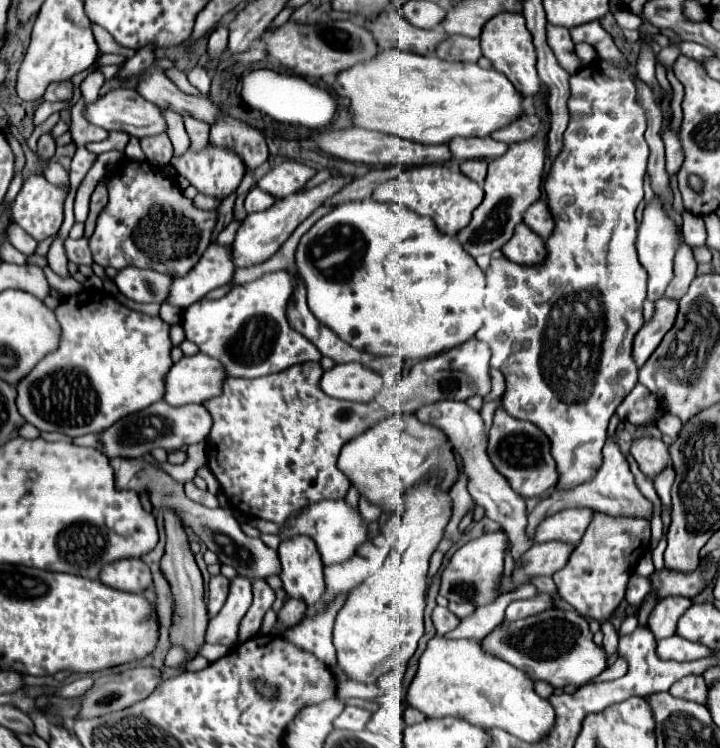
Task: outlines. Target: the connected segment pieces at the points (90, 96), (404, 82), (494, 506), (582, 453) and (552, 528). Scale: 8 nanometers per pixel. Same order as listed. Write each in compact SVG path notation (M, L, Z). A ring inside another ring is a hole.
M91 75L91 77L87 77L87 79L81 83L81 93L83 93L83 99L85 99L87 103L97 99L103 81L105 81L103 75Z
M399 49L381 51L375 59L339 73L333 89L339 95L351 99L353 123L357 127L427 145L443 145L455 137L489 137L493 131L499 131L499 127L507 127L513 123L513 119L521 119L527 113L523 107L525 97L513 89L511 81L503 73L495 69L481 69L477 63L443 61L435 55L411 55Z
M439 401L439 403L429 403L427 407L421 407L417 413L417 419L423 421L423 423L429 423L429 425L435 425L439 427L451 447L455 447L459 451L459 455L465 459L465 473L469 475L469 493L473 497L473 501L481 507L485 507L485 515L493 521L497 521L505 533L509 535L513 547L511 547L511 553L513 553L513 559L517 561L529 547L529 539L525 537L525 525L527 525L527 511L525 511L525 501L521 499L521 495L517 495L507 479L503 475L499 475L495 471L495 467L491 465L491 461L487 459L487 435L483 431L483 419L479 415L479 411L471 409L467 403L459 403L459 401Z
M595 59L593 63L581 67L581 71L577 71L571 79L571 97L569 97L569 127L563 135L563 149L561 153L555 157L551 171L547 175L547 179L543 181L543 189L547 195L547 205L549 211L555 219L555 229L551 233L551 237L545 241L547 247L547 257L545 261L537 263L537 265L519 265L513 261L507 261L505 257L499 259L491 259L489 271L487 275L487 287L485 287L485 323L481 327L481 331L475 335L479 341L485 341L491 347L491 367L499 369L505 377L505 393L501 399L501 407L515 419L523 419L523 421L531 421L535 423L551 441L551 455L557 463L557 471L559 471L559 483L557 489L571 489L577 487L577 483L587 483L587 479L595 477L595 471L599 467L599 463L603 463L603 455L601 449L607 441L607 423L611 419L611 415L615 413L617 405L629 395L629 391L635 387L637 383L637 365L631 357L631 347L633 347L633 337L637 335L637 331L643 327L645 319L643 319L643 301L647 299L647 271L643 269L643 265L637 259L637 251L635 251L635 241L637 241L637 219L635 219L635 209L643 199L643 175L647 169L647 157L649 157L649 147L643 139L645 133L645 115L643 111L637 107L635 103L635 85L619 71L615 69L611 63Z
M565 509L559 511L557 515L545 519L537 527L535 543L545 543L545 541L565 541L573 547L579 545L585 529L589 527L595 511L593 509Z

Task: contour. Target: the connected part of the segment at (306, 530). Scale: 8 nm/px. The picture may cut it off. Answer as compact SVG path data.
M343 497L333 499L333 501L319 501L303 511L295 513L295 517L289 517L285 523L281 523L281 531L277 533L281 541L293 539L297 535L307 535L315 541L317 551L323 559L323 565L339 565L345 563L347 559L355 557L359 547L369 541L367 537L367 523L357 511L357 507L351 507Z

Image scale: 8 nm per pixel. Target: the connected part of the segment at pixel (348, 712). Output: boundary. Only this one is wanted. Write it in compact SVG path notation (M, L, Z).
M347 705L343 709L343 713L335 719L333 727L335 729L349 729L349 731L359 731L359 729L365 729L365 723L369 719L369 711L361 709L361 707L351 707Z

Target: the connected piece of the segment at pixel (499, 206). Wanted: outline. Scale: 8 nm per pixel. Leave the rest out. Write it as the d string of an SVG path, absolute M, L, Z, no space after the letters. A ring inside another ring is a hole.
M533 137L529 141L509 145L503 157L489 161L489 171L485 179L485 197L481 205L473 211L471 223L459 231L457 241L461 247L477 259L479 255L491 255L501 249L513 235L513 229L523 221L525 209L541 197L541 177L545 161L545 139Z

